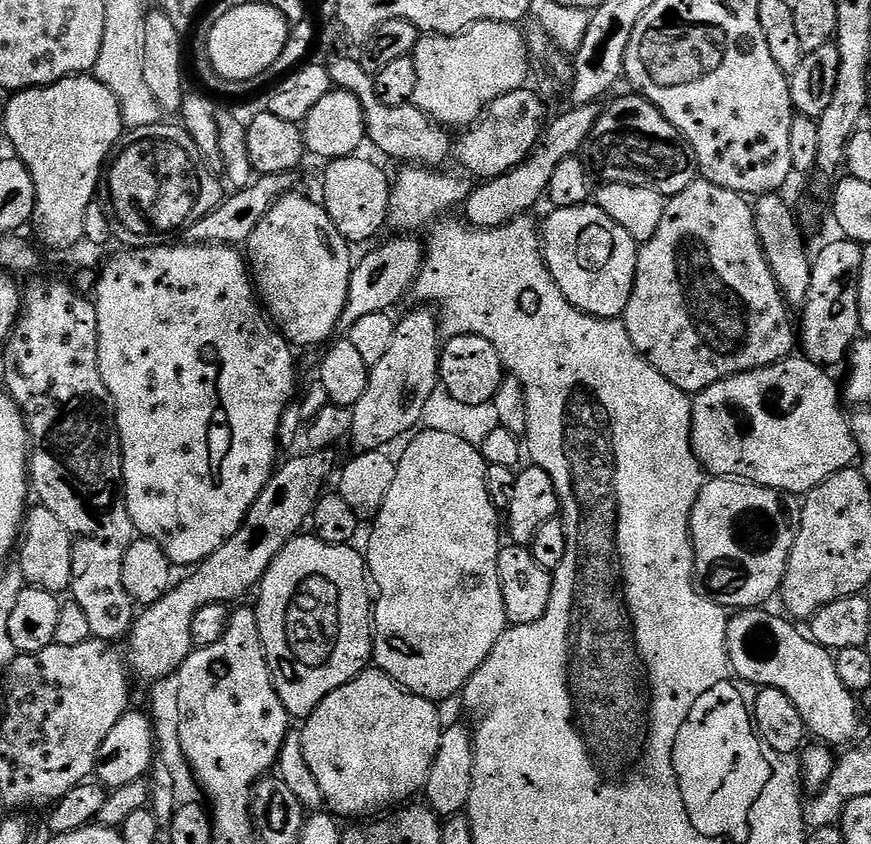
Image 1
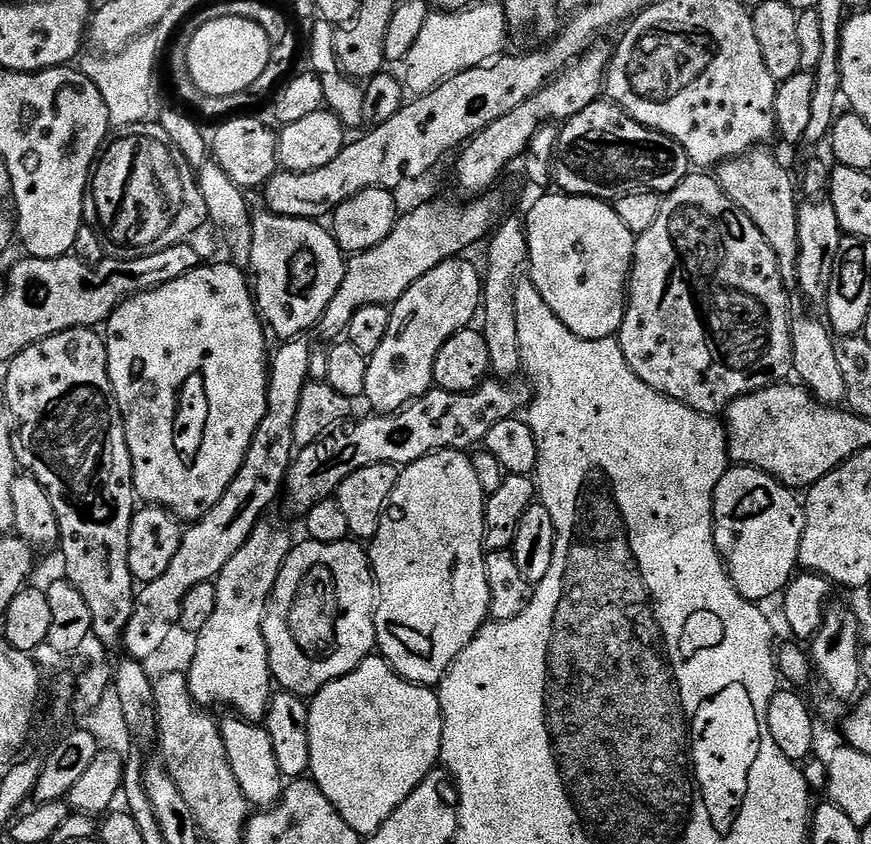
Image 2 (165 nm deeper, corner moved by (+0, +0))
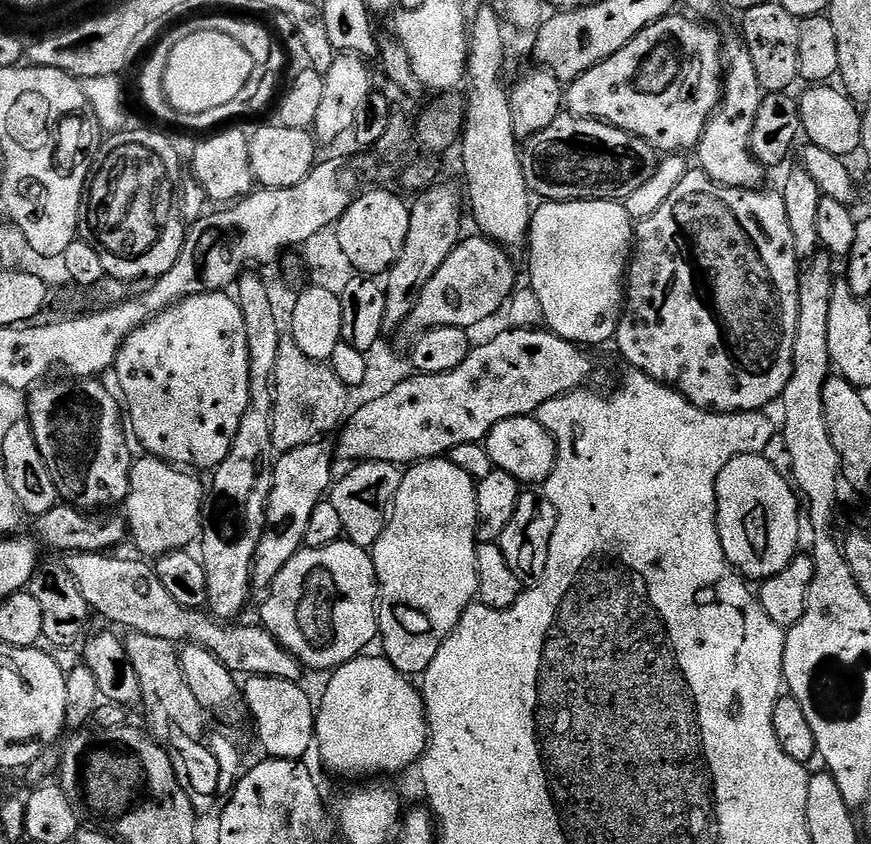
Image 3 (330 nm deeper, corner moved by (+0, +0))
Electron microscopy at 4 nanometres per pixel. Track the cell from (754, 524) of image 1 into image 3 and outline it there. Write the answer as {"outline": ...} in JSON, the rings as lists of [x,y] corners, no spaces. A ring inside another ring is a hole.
{"outline":[[[764,454],[734,458],[722,470],[722,474],[718,474],[716,483],[716,525],[722,550],[732,567],[752,582],[763,582],[774,574],[782,574],[782,570],[786,570],[786,566],[790,566],[792,559],[798,555],[799,548],[796,547],[800,544],[801,501],[789,477],[785,473],[783,476],[768,458]]]}

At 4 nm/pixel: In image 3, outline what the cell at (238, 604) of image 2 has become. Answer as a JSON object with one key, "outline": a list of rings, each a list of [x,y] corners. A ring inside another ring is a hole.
{"outline":[[[317,442],[298,446],[298,450],[282,452],[275,457],[272,465],[272,489],[266,506],[266,522],[252,567],[253,589],[264,590],[271,586],[274,578],[278,578],[282,566],[286,566],[286,562],[290,562],[290,558],[294,558],[294,554],[304,547],[310,514],[334,484],[334,452],[326,445],[327,443]]]}

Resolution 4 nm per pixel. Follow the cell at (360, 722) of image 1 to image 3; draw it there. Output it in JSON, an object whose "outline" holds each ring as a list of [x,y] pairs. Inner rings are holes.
{"outline":[[[361,654],[346,662],[327,677],[324,697],[316,708],[315,747],[320,748],[320,760],[332,772],[340,776],[368,776],[364,778],[388,778],[391,772],[404,772],[415,765],[428,751],[428,715],[419,687],[390,663],[383,655]]]}

